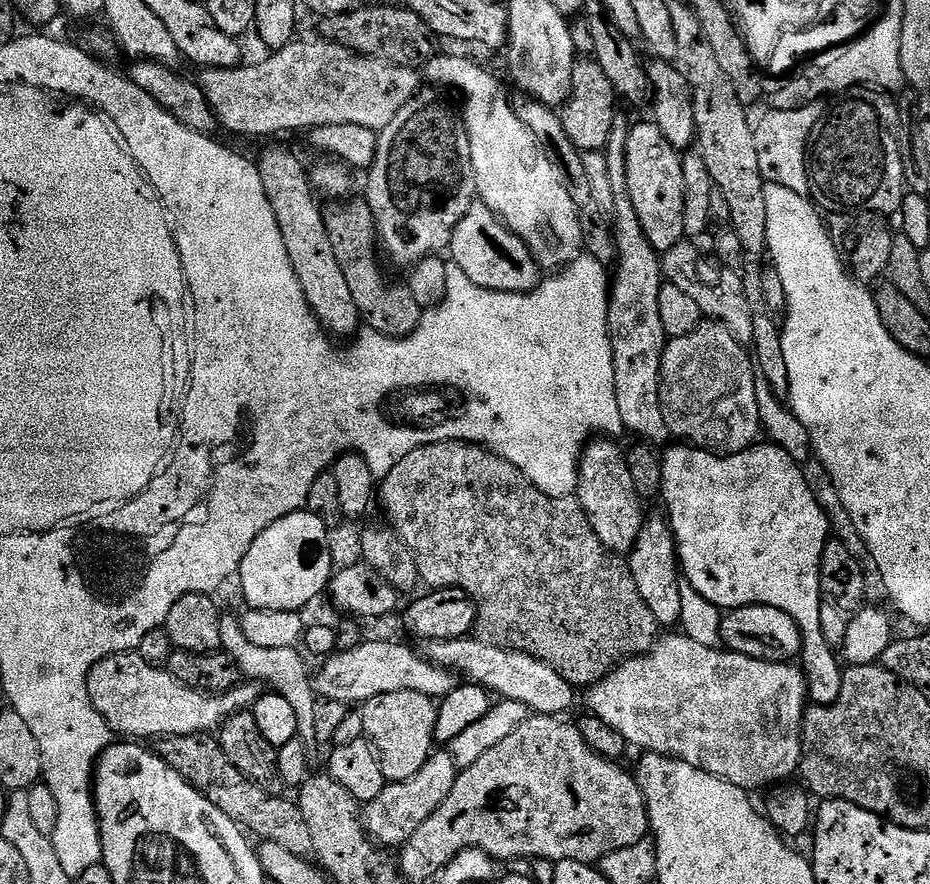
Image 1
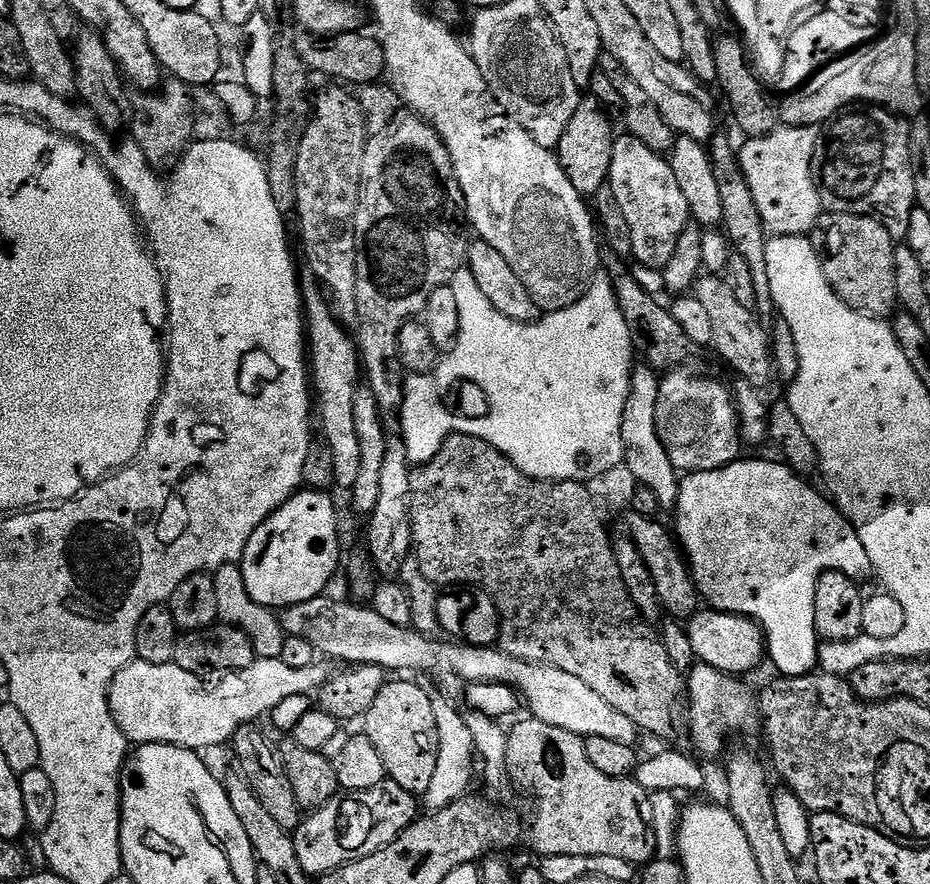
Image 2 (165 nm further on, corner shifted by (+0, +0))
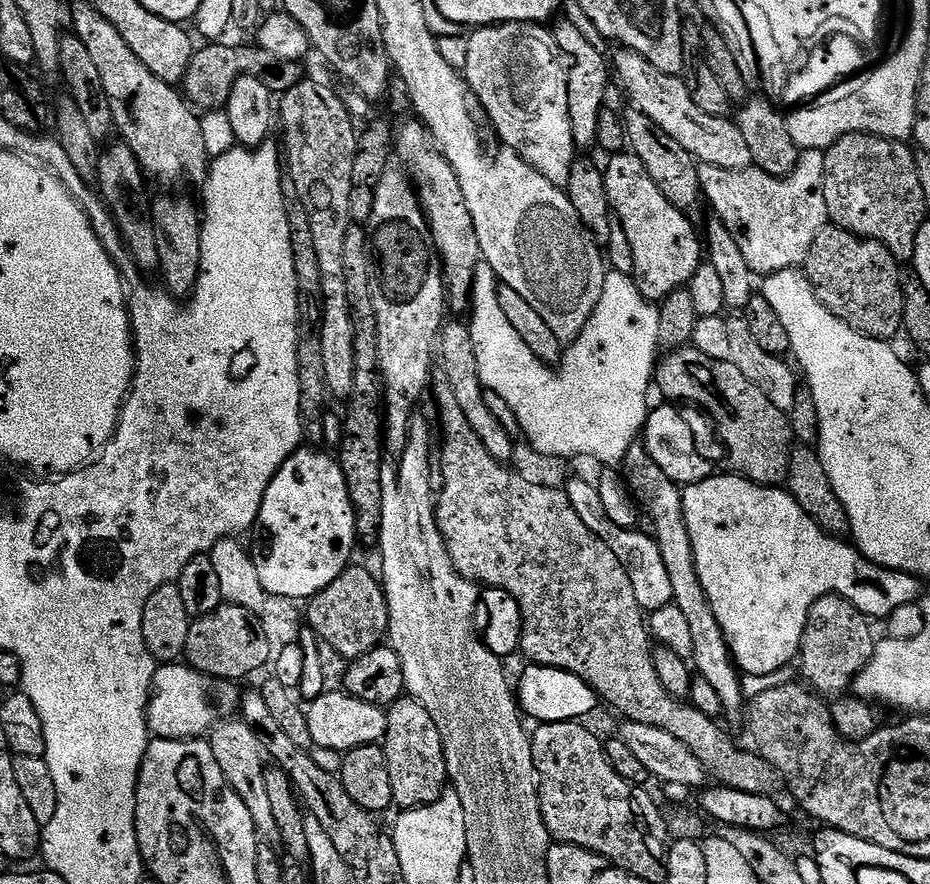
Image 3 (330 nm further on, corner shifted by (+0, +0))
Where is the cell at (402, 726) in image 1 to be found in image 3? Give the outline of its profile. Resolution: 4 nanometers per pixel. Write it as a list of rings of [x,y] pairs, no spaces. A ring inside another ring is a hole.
[[[405,694],[387,709],[388,721],[382,747],[386,754],[386,767],[390,770],[392,803],[397,809],[421,808],[433,804],[449,783],[446,754],[442,746],[442,734],[430,718],[430,710],[422,702]]]

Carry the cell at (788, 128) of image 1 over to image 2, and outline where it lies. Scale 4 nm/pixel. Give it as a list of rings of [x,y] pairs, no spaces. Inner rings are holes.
[[[781,126],[769,136],[753,136],[743,142],[744,149],[741,147],[738,152],[740,170],[750,186],[750,194],[754,194],[754,206],[758,206],[758,214],[762,218],[765,229],[772,236],[808,236],[822,213],[818,180],[814,175],[814,161],[822,144],[821,129]]]

